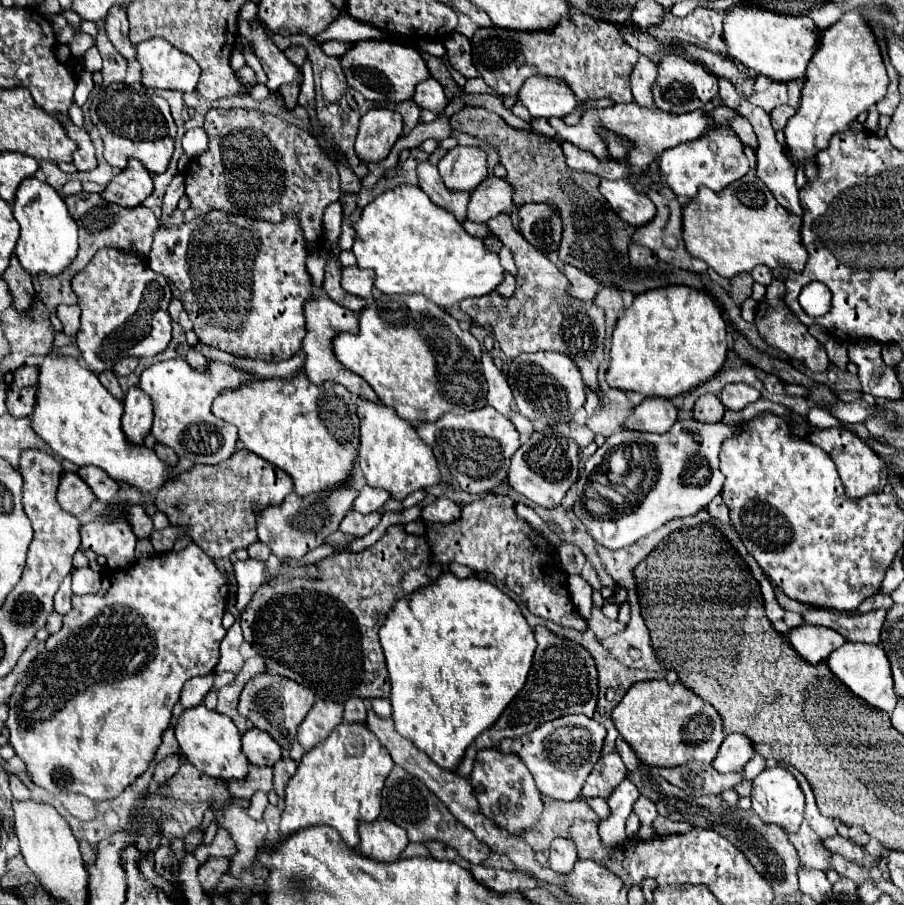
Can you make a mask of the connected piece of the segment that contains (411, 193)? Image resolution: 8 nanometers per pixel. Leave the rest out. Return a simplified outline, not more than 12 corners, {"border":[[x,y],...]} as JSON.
{"border":[[417,185],[361,209],[381,293],[441,309],[503,281],[497,253]]}

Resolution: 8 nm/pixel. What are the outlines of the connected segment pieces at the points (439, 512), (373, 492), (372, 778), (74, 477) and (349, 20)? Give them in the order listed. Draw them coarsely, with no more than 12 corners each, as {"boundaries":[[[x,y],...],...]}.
{"boundaries":[[[439,497],[421,511],[427,523],[449,525],[459,521],[455,501]],[[363,485],[353,509],[367,515],[387,499],[383,489]],[[365,723],[309,749],[285,793],[281,835],[381,813],[393,759]],[[63,473],[59,505],[71,515],[87,511],[95,495],[77,473]],[[341,11],[315,37],[317,43],[383,39],[371,25],[355,21]]]}

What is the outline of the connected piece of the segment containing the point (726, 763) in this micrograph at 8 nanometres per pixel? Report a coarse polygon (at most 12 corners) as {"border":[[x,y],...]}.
{"border":[[727,735],[713,769],[737,773],[755,755],[745,735]]}

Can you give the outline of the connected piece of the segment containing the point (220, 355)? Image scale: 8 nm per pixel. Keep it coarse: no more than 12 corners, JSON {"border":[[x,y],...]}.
{"border":[[201,343],[193,349],[257,379],[289,379],[303,369],[303,355],[283,363],[239,359]]}

